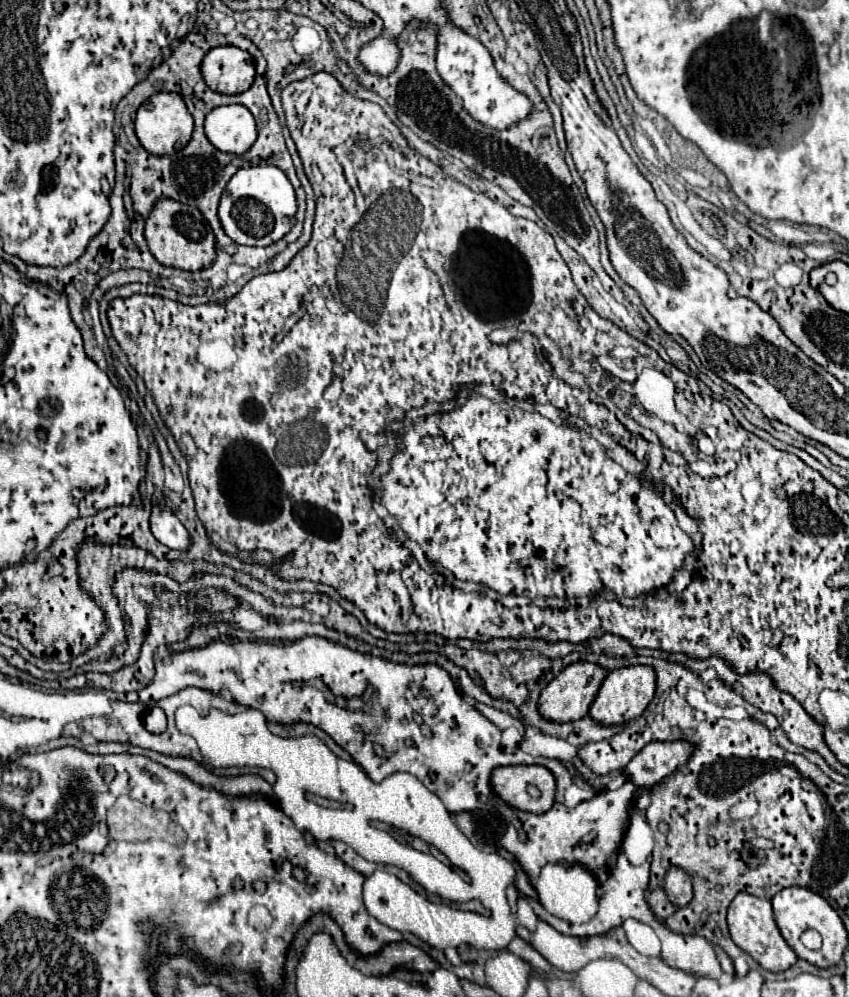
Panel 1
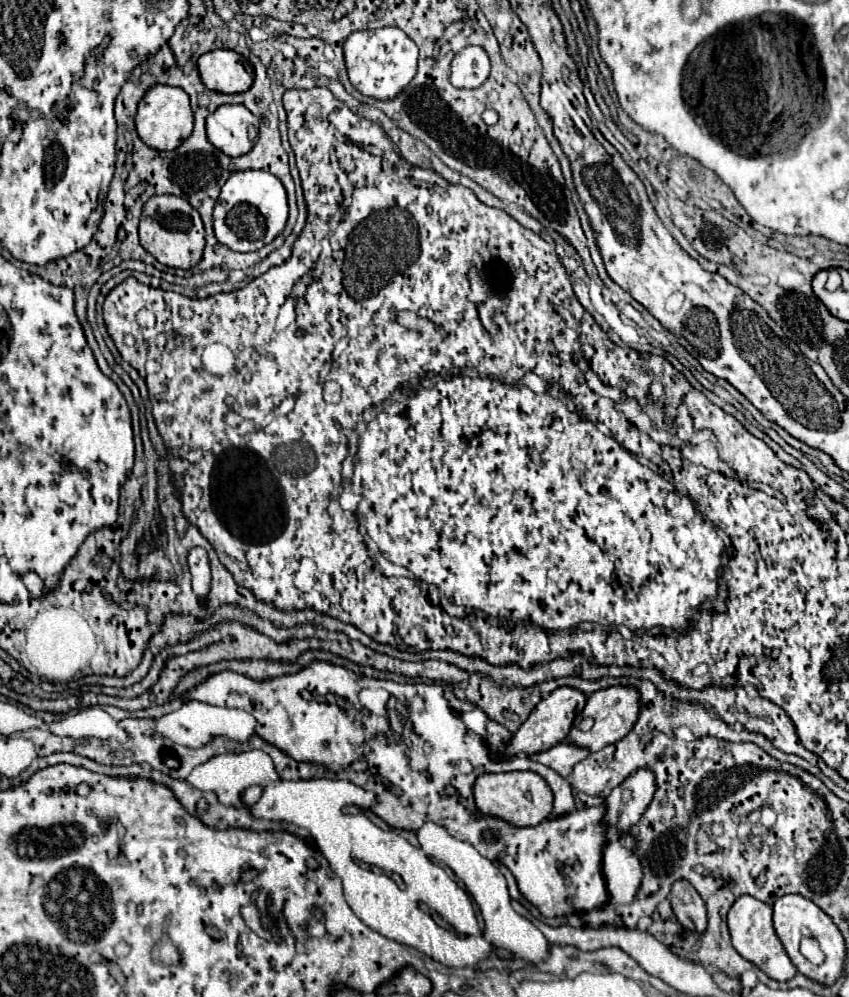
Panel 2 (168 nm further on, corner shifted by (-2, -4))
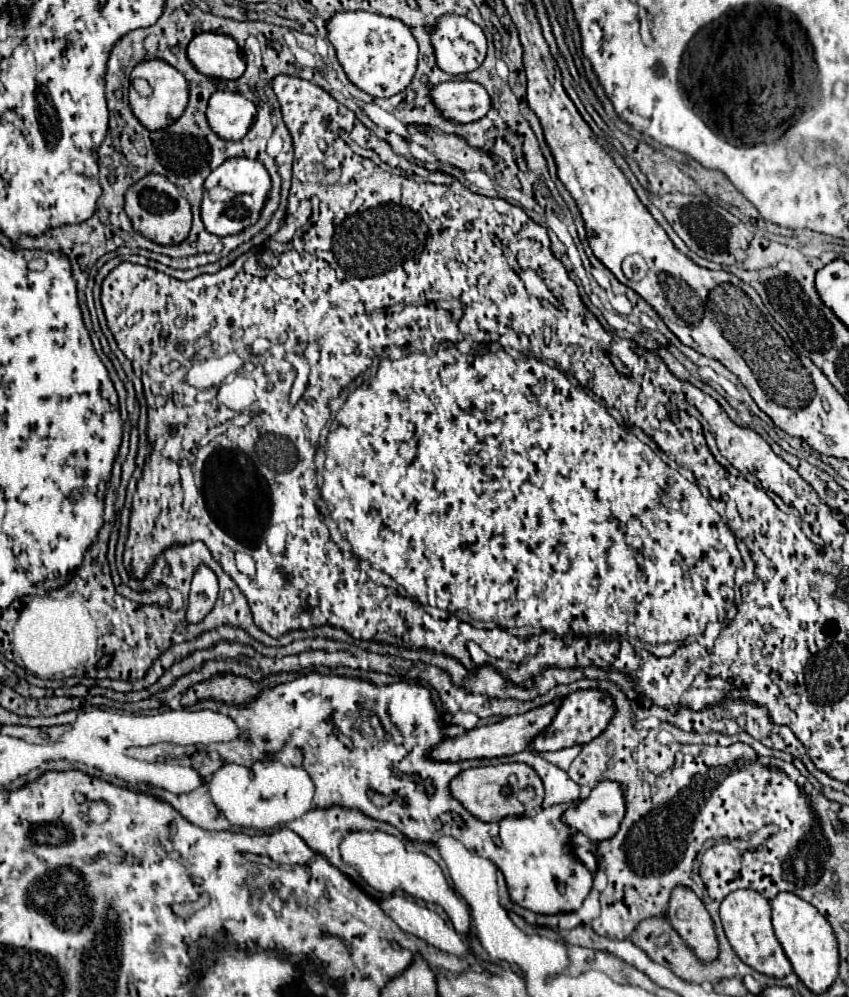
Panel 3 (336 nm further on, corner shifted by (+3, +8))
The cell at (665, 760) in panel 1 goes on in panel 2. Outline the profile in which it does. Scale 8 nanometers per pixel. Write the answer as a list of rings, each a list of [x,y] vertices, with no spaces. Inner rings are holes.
[[[637,770],[605,798],[605,828],[617,828],[621,834],[637,824],[655,794],[655,776],[649,770]]]

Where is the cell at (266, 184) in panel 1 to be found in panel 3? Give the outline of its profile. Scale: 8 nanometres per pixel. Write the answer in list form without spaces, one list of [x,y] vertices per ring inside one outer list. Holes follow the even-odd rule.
[[[230,158],[210,172],[204,184],[202,198],[202,222],[210,234],[230,236],[240,234],[244,228],[254,226],[260,218],[260,212],[268,200],[272,182],[270,174],[262,162],[250,158]]]

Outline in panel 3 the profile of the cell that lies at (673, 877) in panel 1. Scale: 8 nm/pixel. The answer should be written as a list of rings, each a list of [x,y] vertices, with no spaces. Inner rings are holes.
[[[680,884],[672,890],[668,920],[700,960],[710,962],[718,956],[712,918],[702,900],[688,886]]]

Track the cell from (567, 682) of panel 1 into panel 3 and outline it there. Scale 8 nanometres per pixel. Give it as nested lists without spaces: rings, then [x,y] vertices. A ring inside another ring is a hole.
[[[548,702],[544,706],[532,708],[530,712],[504,718],[504,720],[500,720],[496,724],[474,728],[474,730],[466,732],[460,738],[448,738],[438,748],[434,748],[434,752],[430,752],[430,756],[434,760],[458,762],[458,760],[472,760],[472,758],[500,758],[500,756],[518,754],[518,752],[526,750],[530,746],[530,742],[552,724],[556,712],[558,712],[558,704],[556,702]]]

